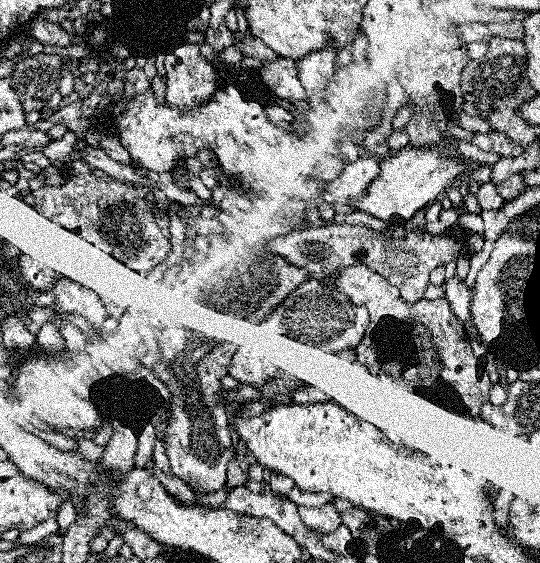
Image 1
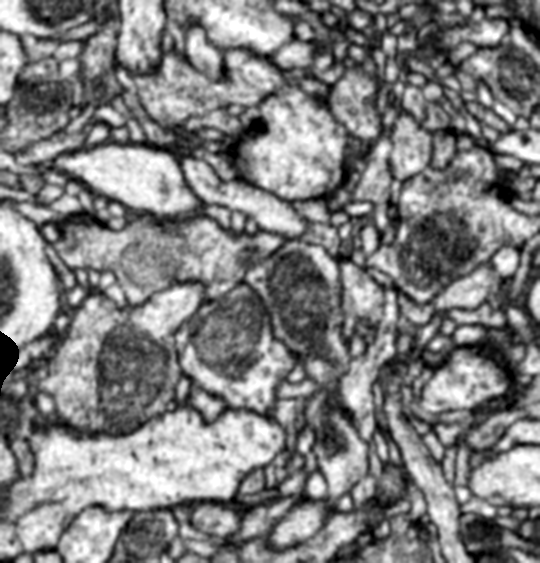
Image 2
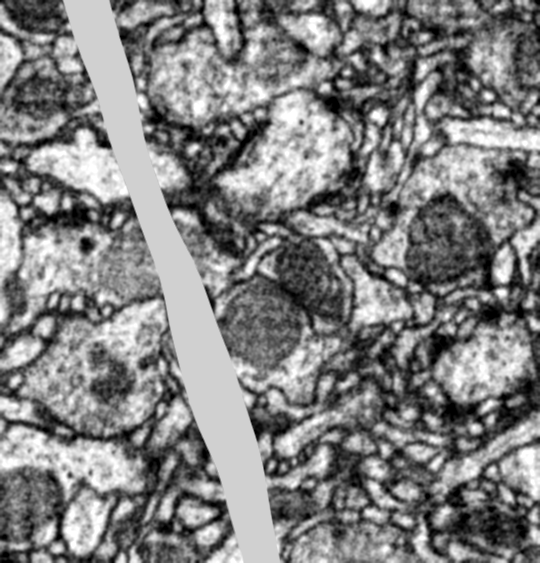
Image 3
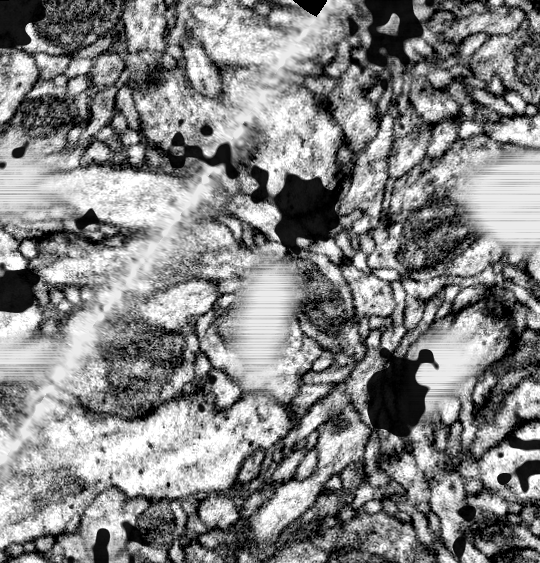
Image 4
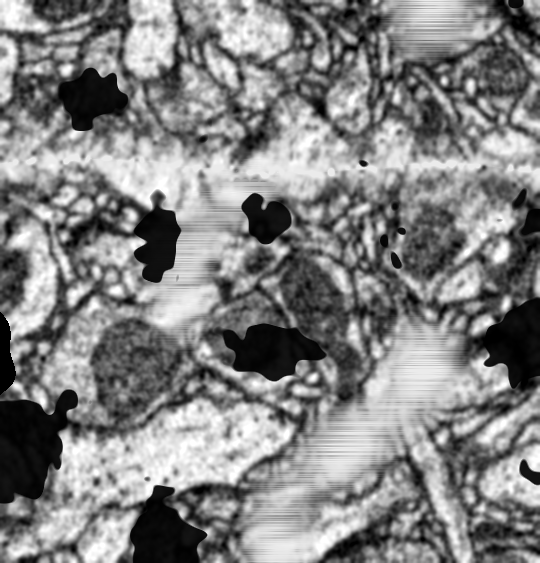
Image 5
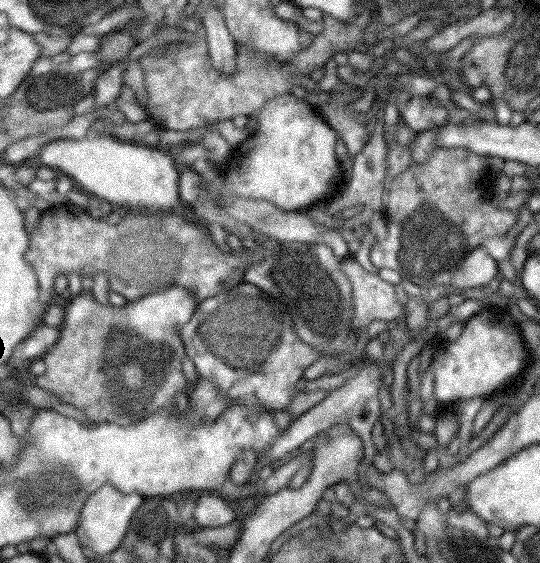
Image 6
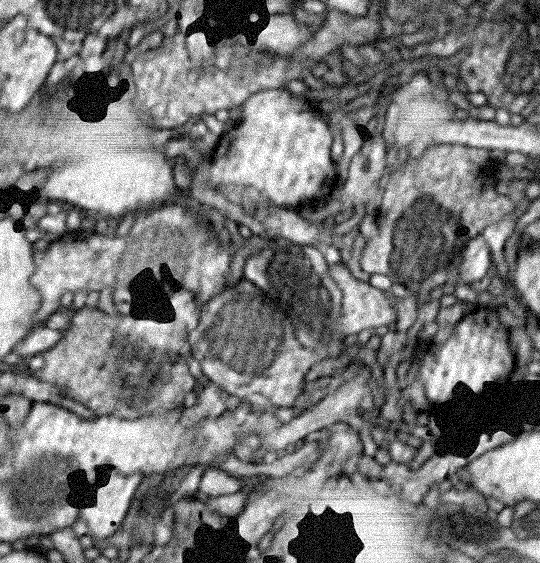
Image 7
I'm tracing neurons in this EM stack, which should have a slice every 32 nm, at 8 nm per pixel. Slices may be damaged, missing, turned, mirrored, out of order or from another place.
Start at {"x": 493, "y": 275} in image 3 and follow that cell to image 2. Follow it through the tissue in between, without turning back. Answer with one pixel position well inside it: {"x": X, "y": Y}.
{"x": 475, "y": 289}

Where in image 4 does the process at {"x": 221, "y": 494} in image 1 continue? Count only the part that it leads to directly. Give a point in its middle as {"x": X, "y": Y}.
{"x": 308, "y": 466}

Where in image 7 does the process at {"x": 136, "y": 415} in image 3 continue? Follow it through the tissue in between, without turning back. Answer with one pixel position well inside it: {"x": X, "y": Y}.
{"x": 120, "y": 365}

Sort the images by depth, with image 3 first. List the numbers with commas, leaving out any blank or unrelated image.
3, 7, 6, 4, 2, 5, 1

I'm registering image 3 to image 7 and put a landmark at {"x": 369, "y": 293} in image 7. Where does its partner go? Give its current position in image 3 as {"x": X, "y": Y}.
{"x": 384, "y": 286}

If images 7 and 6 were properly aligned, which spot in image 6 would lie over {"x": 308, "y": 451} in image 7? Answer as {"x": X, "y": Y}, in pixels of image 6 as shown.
{"x": 305, "y": 459}

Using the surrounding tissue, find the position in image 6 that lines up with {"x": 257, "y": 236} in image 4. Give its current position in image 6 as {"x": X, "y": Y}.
{"x": 245, "y": 235}

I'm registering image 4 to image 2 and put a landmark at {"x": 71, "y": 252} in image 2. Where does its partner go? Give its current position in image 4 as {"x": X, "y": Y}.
{"x": 53, "y": 268}

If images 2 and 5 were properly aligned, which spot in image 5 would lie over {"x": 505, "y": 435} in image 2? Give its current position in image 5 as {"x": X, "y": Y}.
{"x": 519, "y": 433}

